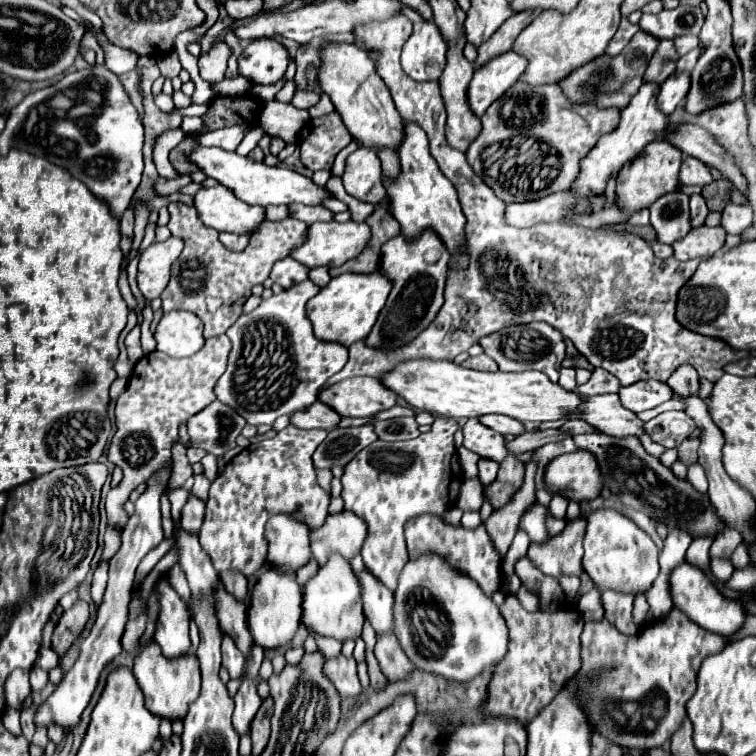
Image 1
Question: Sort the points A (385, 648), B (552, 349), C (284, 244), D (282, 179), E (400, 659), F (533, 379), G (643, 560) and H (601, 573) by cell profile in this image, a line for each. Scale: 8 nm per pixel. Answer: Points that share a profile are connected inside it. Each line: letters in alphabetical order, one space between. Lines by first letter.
A E
B
C
D
F
G H

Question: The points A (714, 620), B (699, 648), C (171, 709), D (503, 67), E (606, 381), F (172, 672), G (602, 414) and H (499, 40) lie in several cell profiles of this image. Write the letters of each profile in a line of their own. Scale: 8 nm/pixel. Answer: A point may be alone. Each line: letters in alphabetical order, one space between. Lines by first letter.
A
B
C F
D
E
G
H

